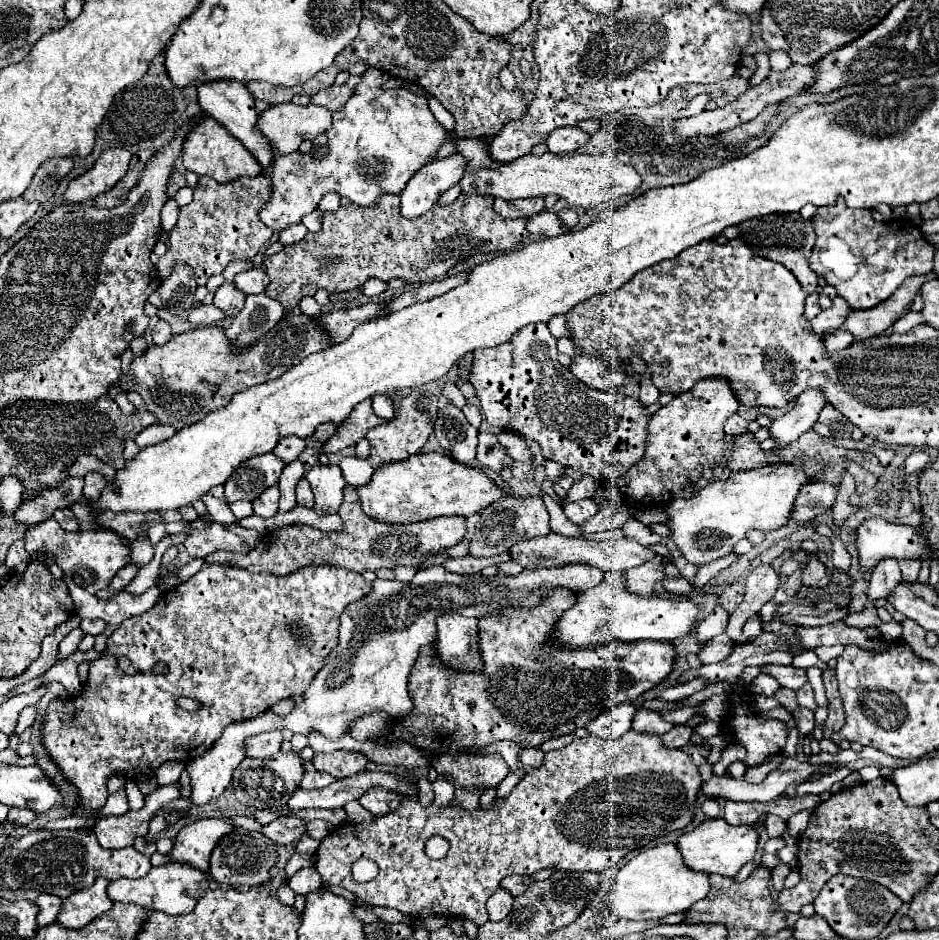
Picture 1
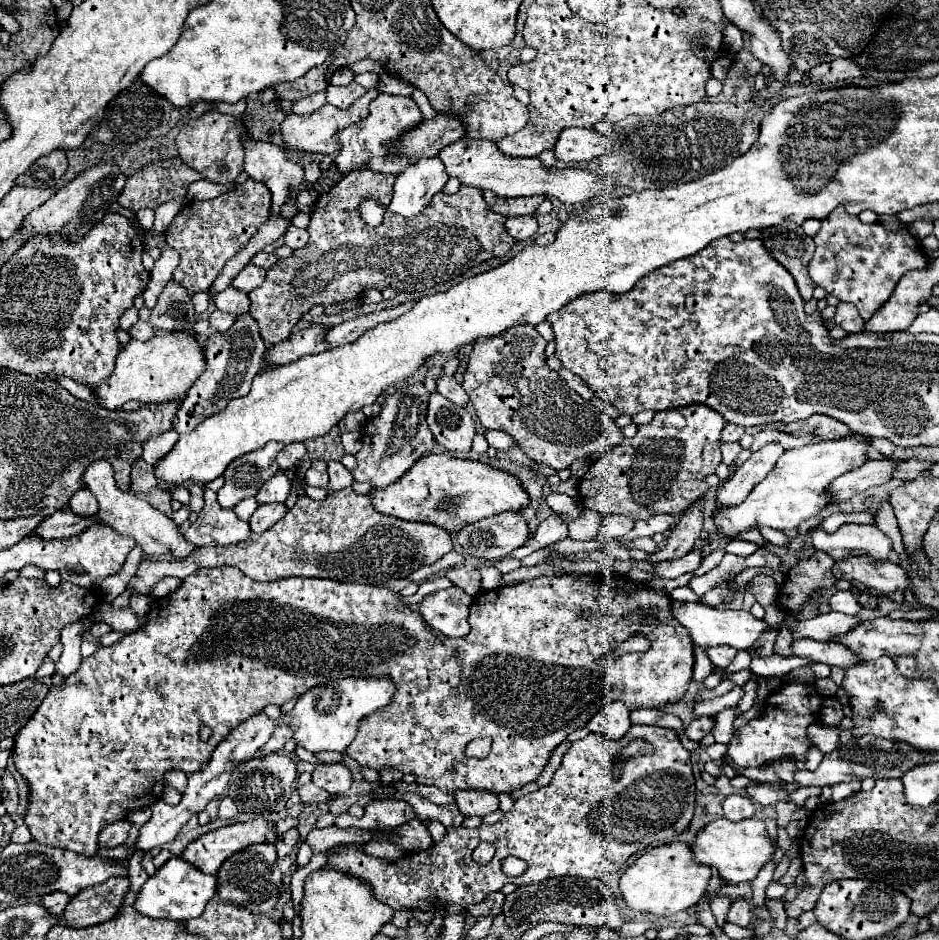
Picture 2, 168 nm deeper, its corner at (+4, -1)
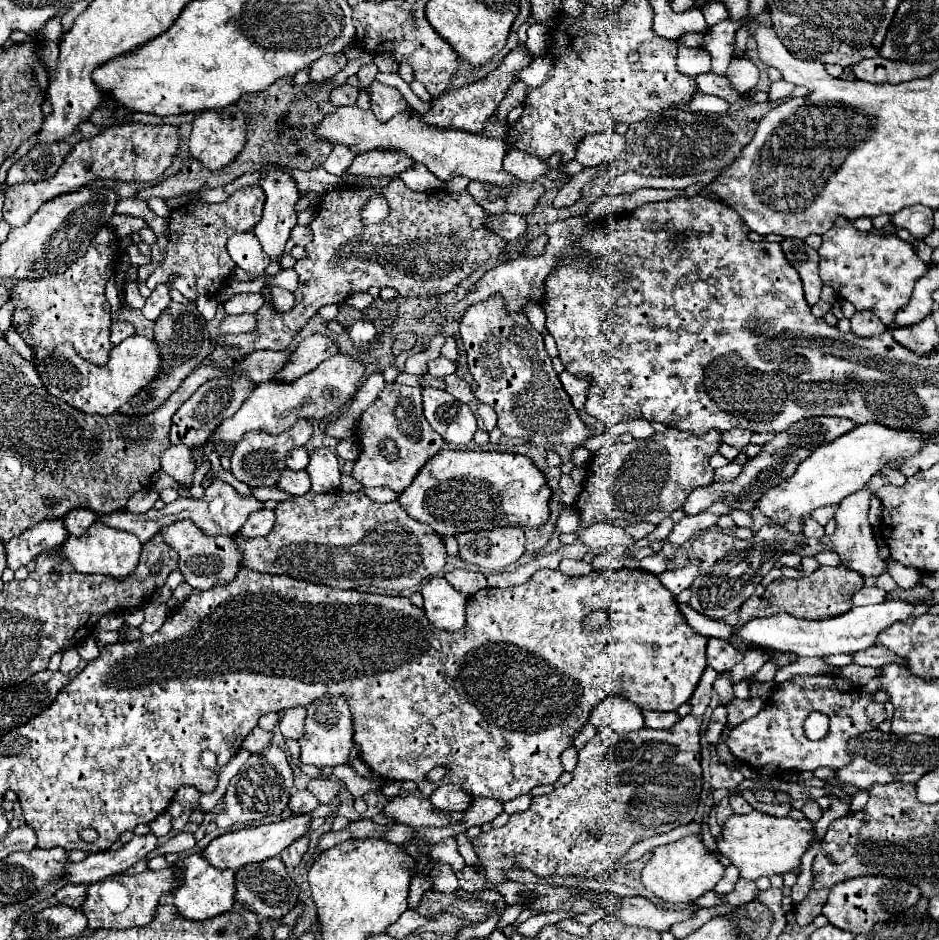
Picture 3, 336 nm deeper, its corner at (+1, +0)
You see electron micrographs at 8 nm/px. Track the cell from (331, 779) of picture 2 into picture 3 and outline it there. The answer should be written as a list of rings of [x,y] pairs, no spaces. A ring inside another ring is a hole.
[[[324,776],[322,778],[314,778],[314,780],[308,782],[308,792],[314,794],[320,804],[334,802],[334,798],[338,796],[338,790],[340,790],[340,786],[334,780],[324,778]]]

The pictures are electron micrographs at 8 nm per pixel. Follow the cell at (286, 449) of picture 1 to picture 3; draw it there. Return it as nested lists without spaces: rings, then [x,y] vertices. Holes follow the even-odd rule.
[[[294,448],[290,454],[288,454],[288,460],[286,460],[286,466],[290,470],[304,470],[308,466],[308,452],[306,448]]]

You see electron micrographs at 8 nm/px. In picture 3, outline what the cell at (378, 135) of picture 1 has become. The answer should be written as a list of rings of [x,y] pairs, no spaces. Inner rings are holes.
[[[374,80],[374,84],[370,84],[370,88],[366,88],[366,92],[370,94],[370,110],[374,112],[374,116],[380,122],[388,122],[392,116],[396,116],[408,108],[404,96],[396,88],[380,84],[378,80]]]

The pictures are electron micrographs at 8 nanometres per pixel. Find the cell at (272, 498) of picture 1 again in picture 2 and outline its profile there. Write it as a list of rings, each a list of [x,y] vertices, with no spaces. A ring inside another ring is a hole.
[[[279,471],[277,475],[273,475],[255,495],[259,505],[267,505],[267,503],[275,503],[275,501],[285,501],[291,489],[291,481],[283,475],[283,471]]]

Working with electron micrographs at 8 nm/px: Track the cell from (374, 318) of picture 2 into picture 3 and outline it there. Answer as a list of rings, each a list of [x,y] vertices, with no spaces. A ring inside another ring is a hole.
[[[320,334],[308,336],[298,344],[298,348],[292,352],[292,358],[286,362],[286,368],[282,368],[282,372],[278,372],[278,376],[274,376],[274,380],[294,382],[302,374],[314,370],[320,362],[324,362],[336,354],[338,354],[338,348],[328,336],[320,336]]]

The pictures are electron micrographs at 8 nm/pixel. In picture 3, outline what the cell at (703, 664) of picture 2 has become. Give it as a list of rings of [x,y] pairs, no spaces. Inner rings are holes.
[[[706,668],[700,684],[696,686],[690,706],[692,712],[674,724],[670,730],[652,730],[642,728],[630,734],[616,734],[612,728],[600,728],[580,752],[578,764],[574,768],[574,778],[550,794],[532,798],[532,804],[526,812],[518,812],[510,816],[510,820],[496,830],[482,832],[472,840],[472,846],[482,862],[482,872],[466,866],[464,872],[456,872],[460,880],[460,888],[478,894],[490,884],[506,882],[506,872],[510,868],[528,868],[536,876],[580,876],[580,878],[596,878],[608,870],[620,856],[624,856],[636,842],[646,840],[656,834],[670,832],[682,824],[690,824],[696,816],[700,792],[702,792],[702,768],[700,768],[700,730],[704,712],[710,704],[712,684],[718,672],[714,668]]]

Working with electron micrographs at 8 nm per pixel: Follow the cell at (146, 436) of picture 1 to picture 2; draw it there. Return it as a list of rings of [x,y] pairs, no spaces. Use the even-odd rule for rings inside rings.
[[[169,429],[167,433],[159,433],[159,437],[151,437],[151,439],[143,445],[143,459],[145,459],[149,465],[155,465],[159,457],[167,455],[167,451],[173,449],[175,441],[177,441],[175,429]]]

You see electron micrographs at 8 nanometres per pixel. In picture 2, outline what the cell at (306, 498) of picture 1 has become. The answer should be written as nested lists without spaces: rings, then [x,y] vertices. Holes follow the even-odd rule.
[[[345,487],[329,493],[323,501],[313,501],[307,495],[301,495],[281,521],[263,533],[251,533],[251,537],[239,545],[199,547],[191,557],[179,561],[145,559],[129,585],[135,593],[149,593],[149,589],[167,575],[185,579],[199,569],[221,565],[237,567],[257,581],[327,577],[345,583],[377,583],[405,579],[423,567],[425,559],[427,565],[433,565],[451,549],[453,541],[445,529],[431,523],[409,523],[377,513],[367,495],[359,495],[351,487]]]

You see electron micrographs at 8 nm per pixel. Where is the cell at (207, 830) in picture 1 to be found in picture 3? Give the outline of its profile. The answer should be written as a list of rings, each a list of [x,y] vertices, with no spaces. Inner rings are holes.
[[[302,814],[302,816],[290,816],[290,818],[280,820],[280,822],[262,824],[258,828],[242,828],[242,830],[234,830],[234,832],[222,834],[216,840],[210,842],[210,846],[204,850],[204,858],[214,868],[220,868],[220,870],[224,870],[224,868],[240,870],[246,864],[254,864],[254,862],[262,862],[262,860],[278,856],[294,840],[298,840],[300,836],[310,832],[310,822],[312,822],[312,816],[310,814]]]

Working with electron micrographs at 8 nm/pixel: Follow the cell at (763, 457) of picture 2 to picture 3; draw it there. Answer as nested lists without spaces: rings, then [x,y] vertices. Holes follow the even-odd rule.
[[[718,500],[718,502],[714,502],[706,512],[702,512],[702,514],[684,516],[680,522],[674,524],[674,528],[672,528],[670,536],[666,538],[666,542],[676,544],[676,546],[686,544],[688,540],[694,538],[694,534],[698,534],[698,532],[714,526],[716,520],[718,520],[718,516],[726,514],[728,510],[730,510],[730,506],[728,506],[726,502],[722,502],[722,500]]]

